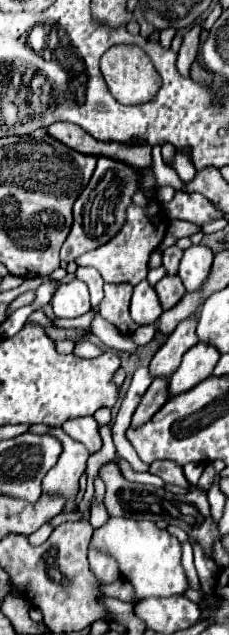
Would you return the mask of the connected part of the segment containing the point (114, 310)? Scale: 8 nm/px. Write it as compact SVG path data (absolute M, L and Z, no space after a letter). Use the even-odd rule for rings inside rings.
M123 283L123 285L105 285L105 297L99 303L99 313L103 319L113 323L119 333L131 335L139 327L131 317L129 317L129 301L131 301L133 287Z

